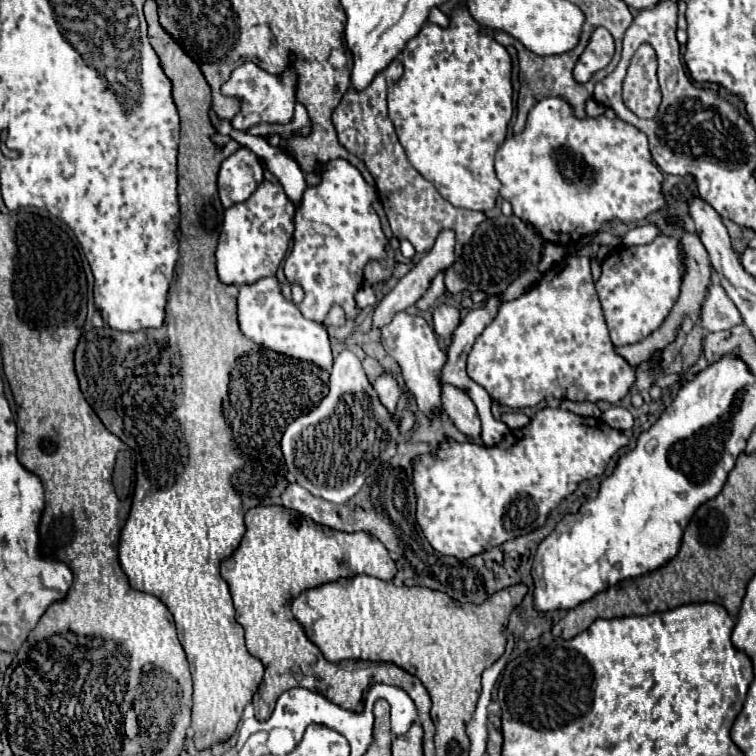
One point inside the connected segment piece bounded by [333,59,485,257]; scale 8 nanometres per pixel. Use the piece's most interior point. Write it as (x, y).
(416, 211)

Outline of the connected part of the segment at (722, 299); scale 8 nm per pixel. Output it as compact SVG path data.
M719 283L709 287L707 299L701 305L701 319L705 331L725 331L743 323L739 309L735 309L735 303L727 297Z

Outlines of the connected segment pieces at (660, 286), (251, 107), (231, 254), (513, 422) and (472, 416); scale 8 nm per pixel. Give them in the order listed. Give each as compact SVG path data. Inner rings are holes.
M659 235L653 243L637 247L617 247L603 261L601 277L595 281L603 315L613 345L639 343L661 327L679 297L679 247L677 237Z
M245 63L237 67L231 73L231 79L221 87L221 91L229 97L239 97L243 101L241 113L233 117L231 125L235 129L247 131L259 123L289 123L293 119L293 107L295 107L295 73L293 69L287 69L283 75L269 75L263 69L259 69L255 63Z
M263 181L257 191L243 203L225 211L223 231L217 243L217 273L223 283L243 285L253 283L259 277L275 275L279 263L285 259L289 241L293 235L295 205L285 195L281 183Z
M505 411L505 413L501 415L501 421L503 421L509 429L521 429L521 427L525 427L525 425L529 423L529 417L527 417L525 413L521 413L521 411Z
M443 385L443 411L467 437L477 439L481 435L479 413L475 409L475 403L463 389L455 385Z

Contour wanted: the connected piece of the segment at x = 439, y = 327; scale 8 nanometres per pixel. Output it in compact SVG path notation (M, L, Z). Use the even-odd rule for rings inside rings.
M439 305L433 309L433 329L439 335L439 345L445 349L451 343L451 333L459 325L459 311L449 305Z

